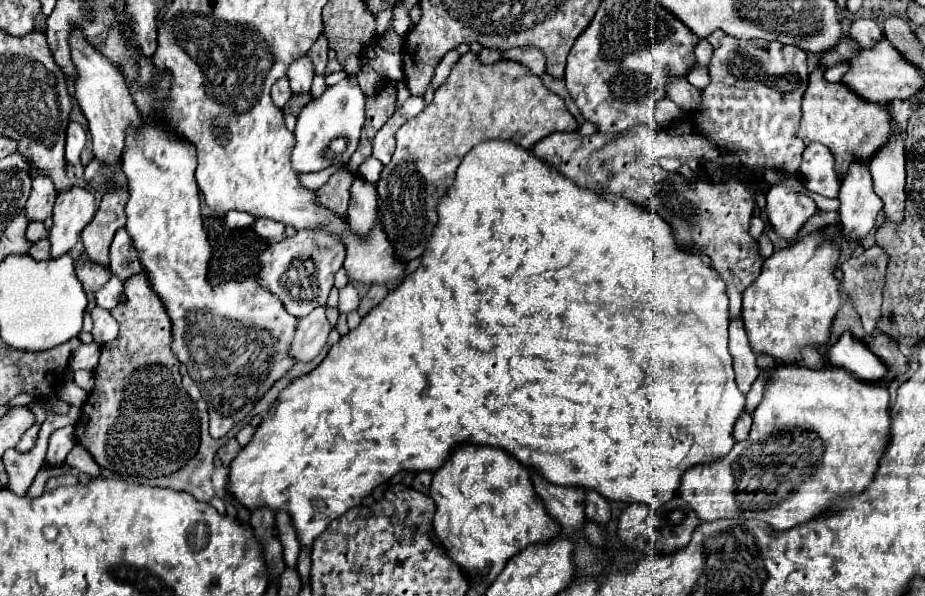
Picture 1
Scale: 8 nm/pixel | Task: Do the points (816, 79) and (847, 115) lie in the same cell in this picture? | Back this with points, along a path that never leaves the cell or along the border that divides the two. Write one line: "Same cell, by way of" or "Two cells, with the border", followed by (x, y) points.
Same cell, by way of (833, 103)

